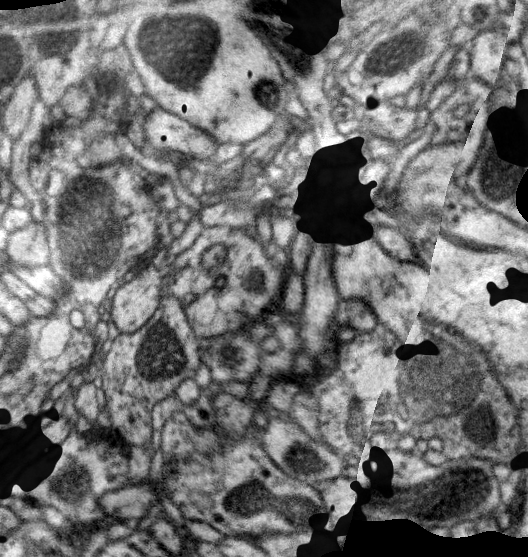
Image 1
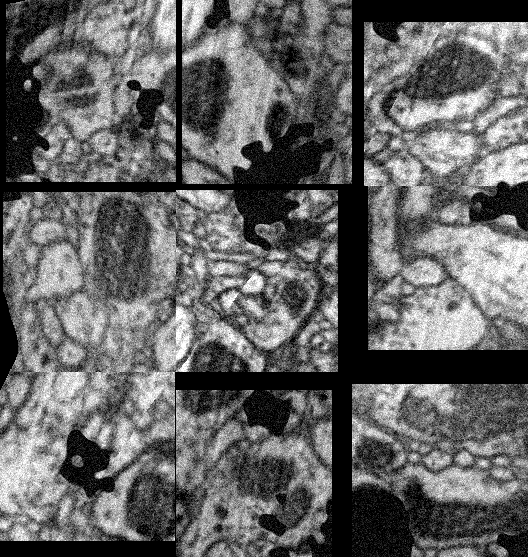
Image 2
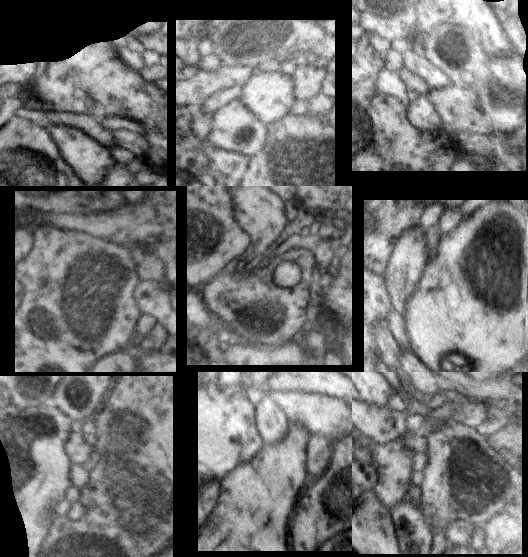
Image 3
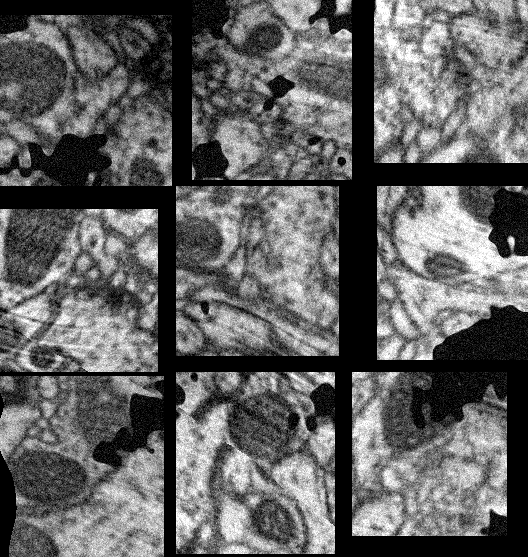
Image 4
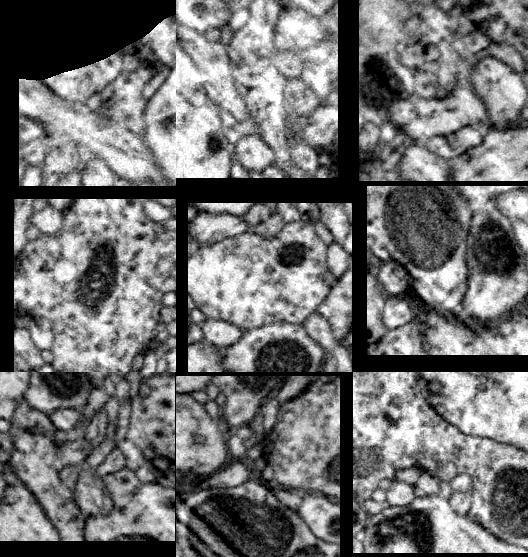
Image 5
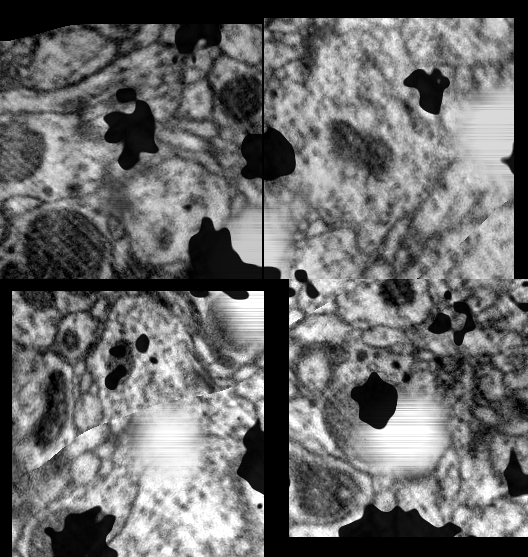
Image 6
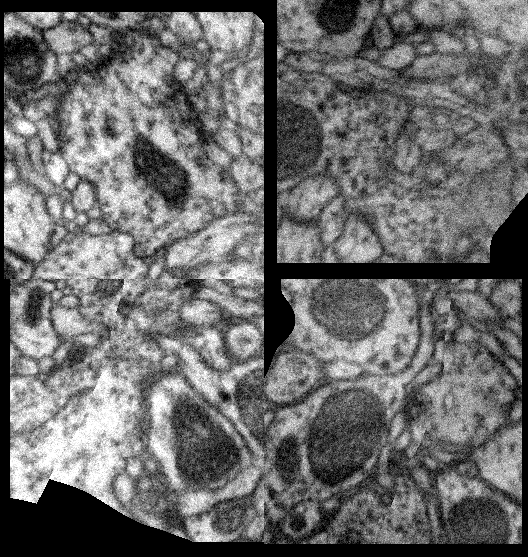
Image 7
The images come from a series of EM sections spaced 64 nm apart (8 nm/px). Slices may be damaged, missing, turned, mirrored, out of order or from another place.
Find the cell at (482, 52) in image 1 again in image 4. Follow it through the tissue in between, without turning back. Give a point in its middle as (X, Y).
(377, 520)

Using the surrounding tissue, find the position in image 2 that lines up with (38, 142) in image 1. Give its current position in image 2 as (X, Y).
(72, 165)

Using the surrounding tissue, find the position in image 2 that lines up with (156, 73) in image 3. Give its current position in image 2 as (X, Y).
(21, 391)

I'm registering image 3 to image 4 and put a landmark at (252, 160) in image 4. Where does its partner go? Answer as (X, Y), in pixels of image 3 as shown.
(283, 237)

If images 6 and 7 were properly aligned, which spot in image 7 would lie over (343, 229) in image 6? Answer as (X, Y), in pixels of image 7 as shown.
(120, 233)

